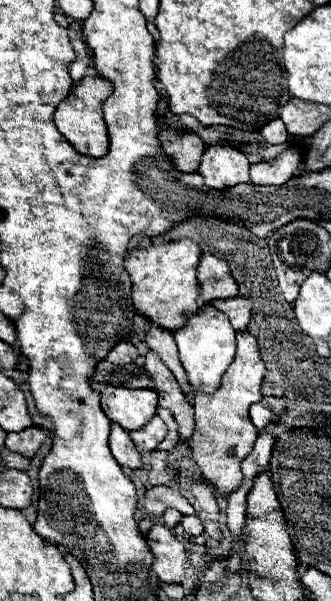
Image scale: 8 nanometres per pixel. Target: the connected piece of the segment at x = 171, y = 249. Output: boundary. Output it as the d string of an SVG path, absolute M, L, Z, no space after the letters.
M191 238L181 240L169 240L163 244L151 244L147 248L135 248L127 260L125 270L131 276L133 282L133 304L135 308L155 322L161 328L167 330L179 330L187 316L195 314L199 310L197 296L199 296L199 284L197 284L197 264L201 262L201 248Z

